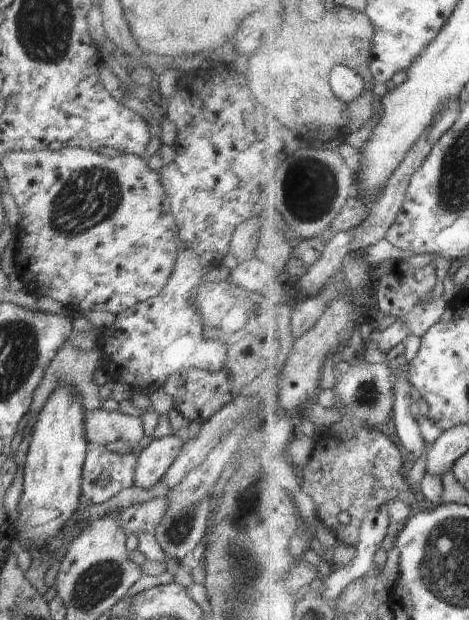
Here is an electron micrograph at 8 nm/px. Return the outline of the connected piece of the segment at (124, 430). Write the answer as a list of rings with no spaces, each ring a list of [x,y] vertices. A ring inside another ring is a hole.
[[[84,409],[85,436],[89,443],[107,446],[109,443],[124,440],[138,452],[146,443],[143,423],[140,417],[124,415],[121,411]]]

